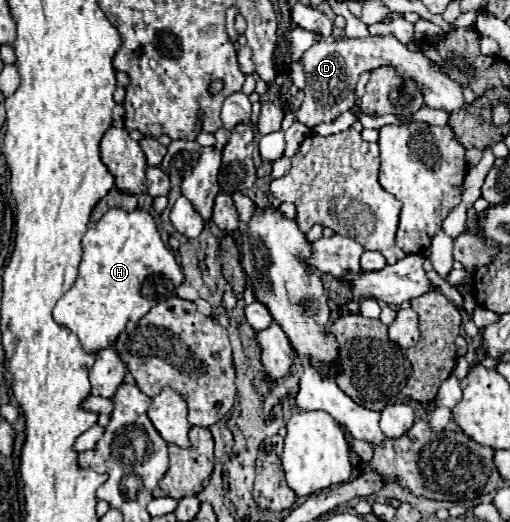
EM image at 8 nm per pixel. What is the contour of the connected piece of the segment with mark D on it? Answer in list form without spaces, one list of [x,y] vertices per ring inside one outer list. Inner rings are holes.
[[[368,35],[360,39],[342,39],[342,41],[316,41],[304,55],[304,75],[306,75],[306,89],[304,89],[304,101],[296,115],[298,121],[302,121],[308,127],[316,127],[318,123],[330,123],[348,109],[352,109],[356,101],[356,83],[360,73],[372,71],[380,65],[392,65],[398,73],[404,73],[404,77],[416,79],[420,85],[420,91],[424,93],[426,107],[442,109],[446,113],[460,111],[464,105],[462,89],[440,73],[430,59],[426,59],[422,53],[412,53],[404,43],[400,43],[394,35]]]

